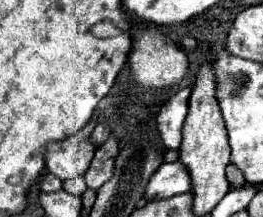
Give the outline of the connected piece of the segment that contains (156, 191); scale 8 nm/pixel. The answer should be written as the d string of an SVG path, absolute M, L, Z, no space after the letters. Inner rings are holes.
M171 162L171 164L161 164L157 172L149 178L143 198L163 200L189 190L191 190L191 184L189 184L189 174L185 166L181 166L181 162Z

